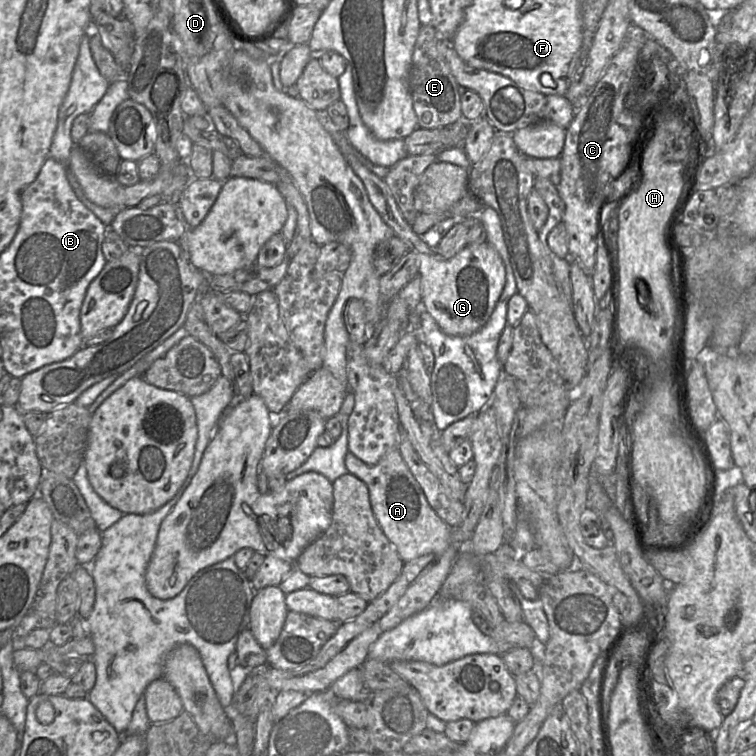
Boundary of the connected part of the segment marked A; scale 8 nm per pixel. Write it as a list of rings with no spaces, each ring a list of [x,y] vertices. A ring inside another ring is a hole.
[[[398,448],[388,451],[374,465],[364,463],[349,451],[345,466],[350,474],[367,485],[375,519],[404,562],[430,553],[442,553],[450,546],[451,527],[430,507]]]

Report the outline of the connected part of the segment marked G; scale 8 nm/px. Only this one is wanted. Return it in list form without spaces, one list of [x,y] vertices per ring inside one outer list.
[[[489,242],[468,244],[450,259],[421,254],[419,264],[423,305],[444,333],[471,335],[489,321],[506,283],[504,263]]]

